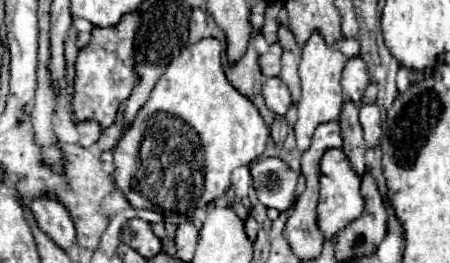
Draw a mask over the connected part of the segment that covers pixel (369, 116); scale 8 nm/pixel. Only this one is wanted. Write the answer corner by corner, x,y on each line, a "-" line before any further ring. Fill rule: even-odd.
366,103
360,107
360,123
364,129
364,141
368,147
380,143
380,107
376,103

